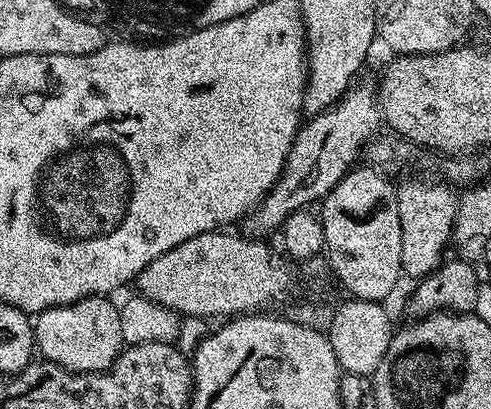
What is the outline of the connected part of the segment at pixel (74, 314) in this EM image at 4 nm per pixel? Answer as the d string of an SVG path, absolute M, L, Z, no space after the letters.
M91 295L88 299L78 299L76 303L67 303L63 307L50 307L47 311L38 312L33 319L35 347L44 360L56 363L66 371L106 371L115 364L119 352L124 350L123 334L121 333L121 317L119 307L111 304L107 297Z

